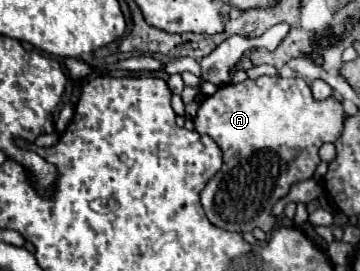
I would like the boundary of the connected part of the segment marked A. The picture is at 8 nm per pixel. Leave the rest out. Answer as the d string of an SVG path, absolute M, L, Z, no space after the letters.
M260 76L260 78L256 78L256 80L250 80L250 78L248 78L248 80L244 80L242 84L228 84L228 86L218 88L216 94L208 96L208 98L200 104L198 114L196 114L196 118L194 118L194 128L196 128L200 134L208 134L208 136L222 148L222 154L224 154L224 166L222 166L220 176L214 176L214 178L206 184L206 188L202 190L202 206L204 206L206 218L208 218L214 226L224 228L224 230L228 230L228 232L246 232L246 230L250 232L250 230L254 230L254 228L260 228L260 230L264 230L264 232L272 232L272 228L274 228L274 224L276 224L276 216L272 214L274 204L276 204L282 196L286 196L288 188L290 188L294 182L306 180L306 178L310 178L310 176L314 174L314 168L316 168L318 162L320 162L320 158L318 158L318 146L320 146L322 142L334 142L334 140L336 140L336 136L340 134L342 120L344 120L342 104L340 104L338 100L334 100L334 98L328 98L328 100L324 100L324 102L316 102L316 100L312 98L310 86L308 86L302 78Z

